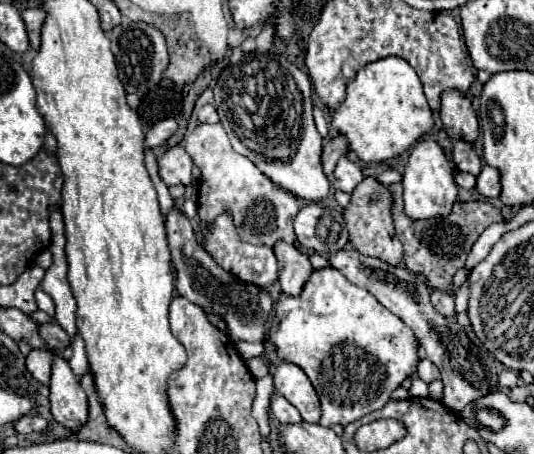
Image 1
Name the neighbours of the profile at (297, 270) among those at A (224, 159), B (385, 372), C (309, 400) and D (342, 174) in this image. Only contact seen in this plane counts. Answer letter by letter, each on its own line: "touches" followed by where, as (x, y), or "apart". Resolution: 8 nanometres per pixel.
A: touches (284, 240)
B: touches (302, 287)
C: apart
D: apart

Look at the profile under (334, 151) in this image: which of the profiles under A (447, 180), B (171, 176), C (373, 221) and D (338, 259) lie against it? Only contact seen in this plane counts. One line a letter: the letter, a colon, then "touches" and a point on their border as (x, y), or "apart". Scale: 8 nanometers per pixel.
A: apart
B: apart
C: apart
D: apart

